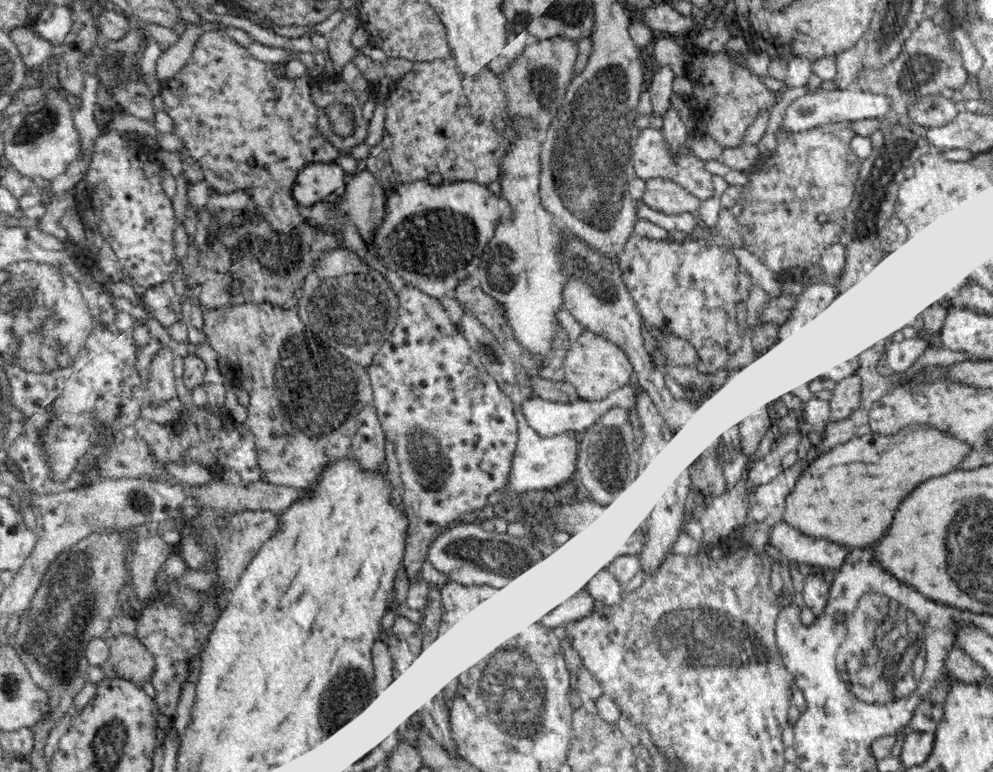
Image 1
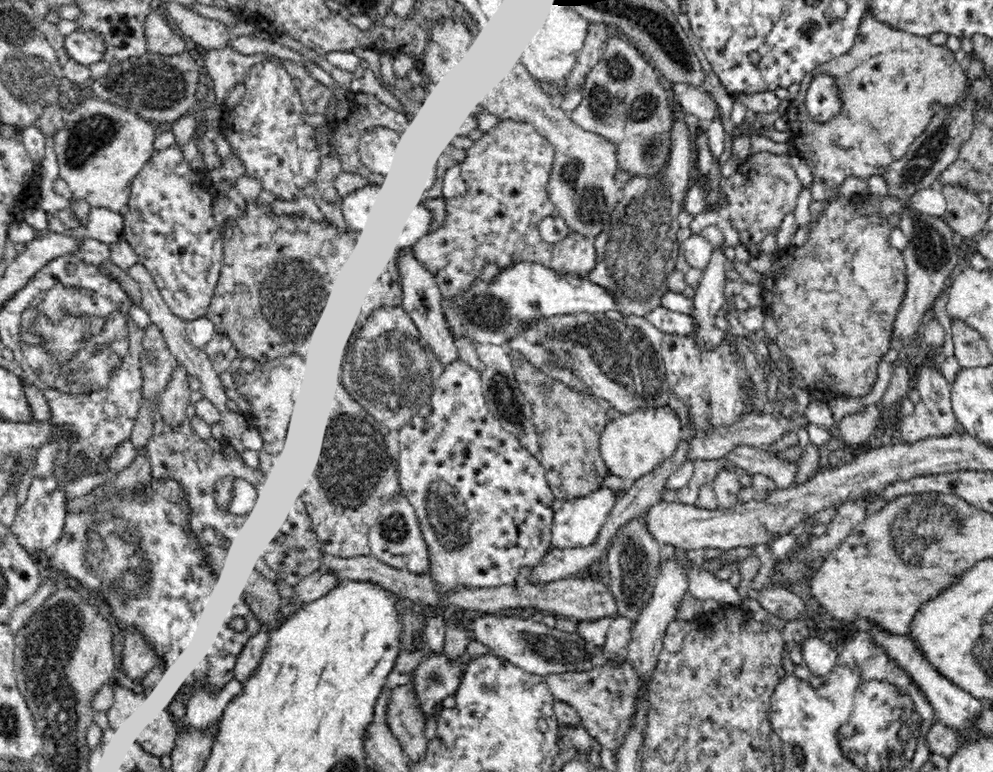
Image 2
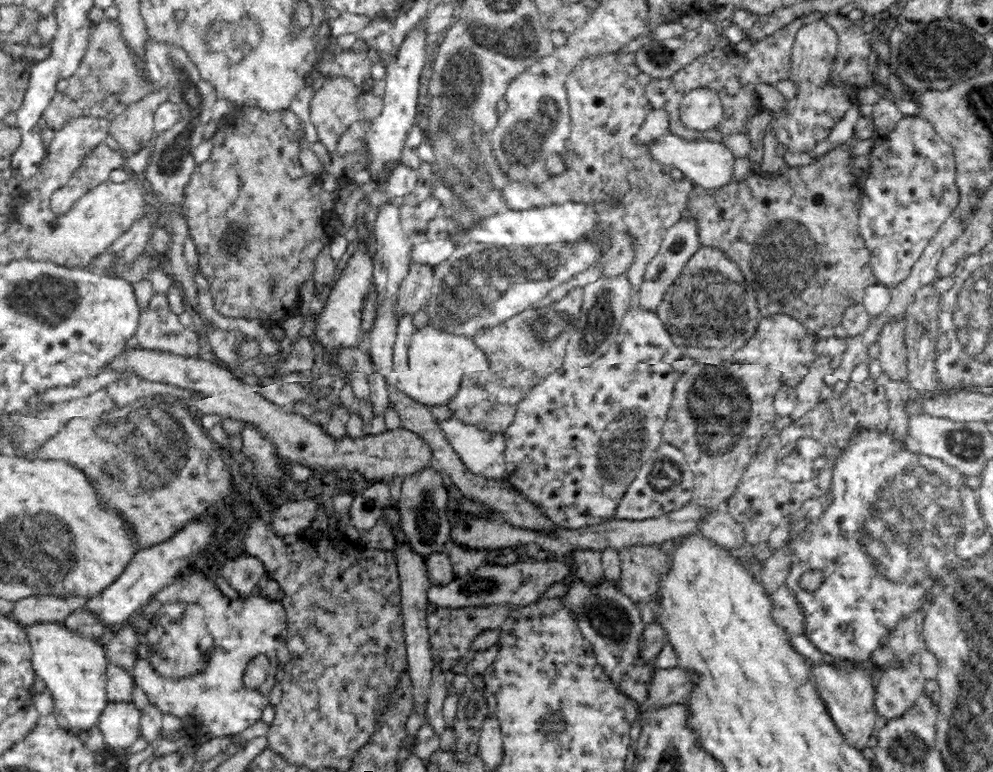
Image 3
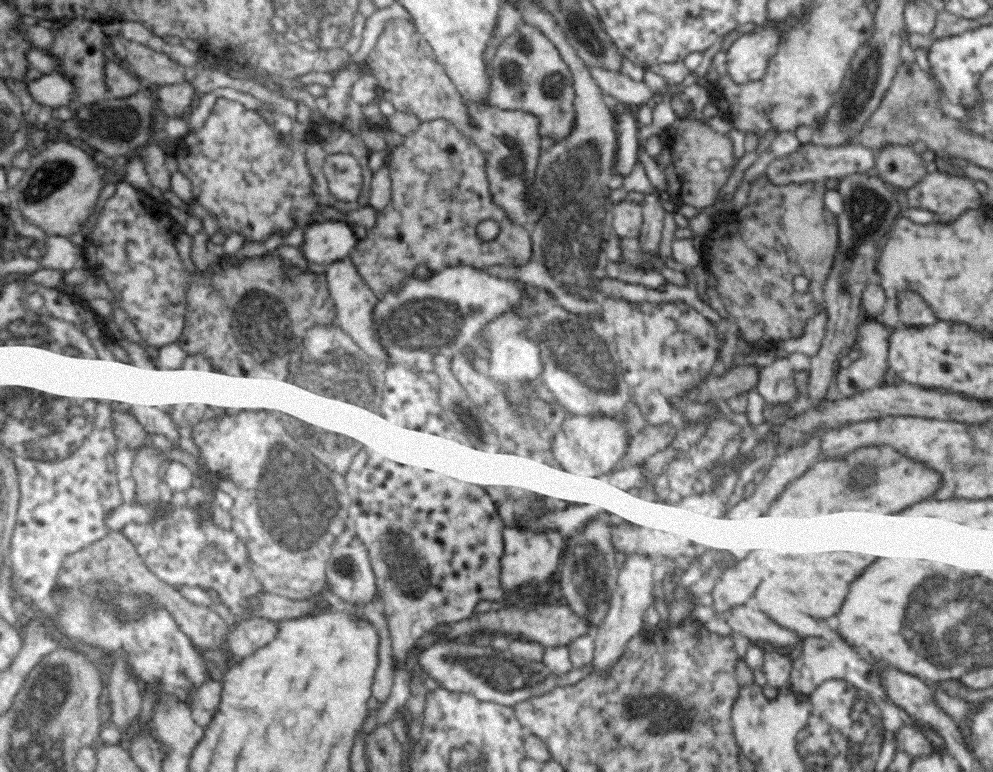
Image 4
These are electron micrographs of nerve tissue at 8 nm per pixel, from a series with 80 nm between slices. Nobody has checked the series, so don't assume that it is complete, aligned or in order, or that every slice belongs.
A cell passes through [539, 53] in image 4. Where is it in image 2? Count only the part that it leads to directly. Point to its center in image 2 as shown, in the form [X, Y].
[622, 99]

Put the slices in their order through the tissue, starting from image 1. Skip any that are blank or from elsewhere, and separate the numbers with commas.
1, 4, 2, 3

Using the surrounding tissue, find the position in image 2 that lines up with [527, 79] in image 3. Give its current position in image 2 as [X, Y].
[589, 149]

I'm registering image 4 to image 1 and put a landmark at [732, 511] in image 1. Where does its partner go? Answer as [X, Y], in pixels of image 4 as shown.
[697, 597]

